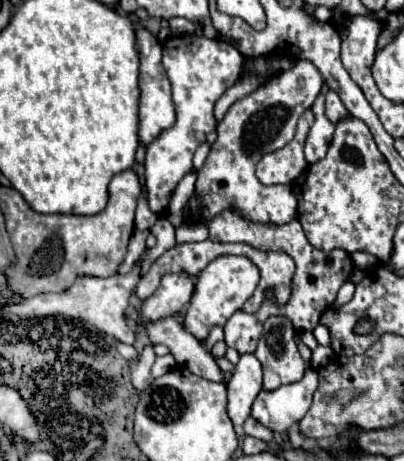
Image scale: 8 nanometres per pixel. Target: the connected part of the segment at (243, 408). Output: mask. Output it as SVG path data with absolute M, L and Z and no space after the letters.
M243 354L235 366L235 374L227 382L227 414L235 424L239 440L243 440L243 422L251 414L253 400L263 388L263 366L255 354Z

